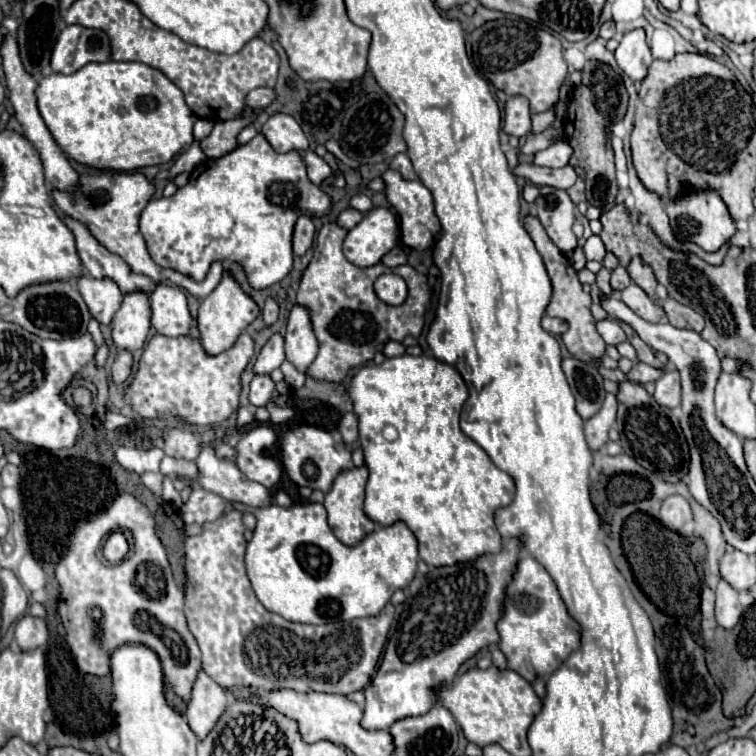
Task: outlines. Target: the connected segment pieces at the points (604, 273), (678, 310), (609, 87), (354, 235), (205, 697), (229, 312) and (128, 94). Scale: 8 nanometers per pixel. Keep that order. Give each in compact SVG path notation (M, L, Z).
M602 267L598 273L596 273L596 283L598 283L598 289L606 295L612 295L612 287L610 287L610 271L606 267Z
M666 303L664 309L666 309L666 315L674 327L692 329L698 333L704 329L704 317L700 317L694 309L684 307L680 303Z
M588 61L582 71L582 85L572 91L572 99L568 105L568 121L564 125L566 141L572 145L574 155L570 165L578 165L586 173L586 197L588 203L598 209L608 209L616 203L618 187L614 177L614 153L606 147L606 127L614 121L622 119L628 105L628 93L624 89L622 77L612 71L612 67Z
M384 207L368 211L362 221L348 231L344 241L344 255L358 267L372 267L396 247L400 241L400 227L396 215Z
M202 671L194 683L192 699L186 709L186 721L200 741L212 731L212 725L216 725L226 707L228 693Z
M224 273L220 285L206 297L200 301L200 309L198 309L198 331L200 331L200 343L204 347L204 351L208 355L218 355L226 349L230 349L236 343L236 337L258 317L260 309L258 305L238 287L238 283Z
M104 61L88 63L72 75L52 73L38 83L36 101L40 115L60 149L74 161L94 169L134 171L148 165L168 163L194 141L192 127L196 115L188 109L184 93L180 93L180 89L158 69L152 69L144 63Z

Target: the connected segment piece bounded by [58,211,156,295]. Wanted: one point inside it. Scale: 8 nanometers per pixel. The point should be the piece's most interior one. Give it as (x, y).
(97, 260)

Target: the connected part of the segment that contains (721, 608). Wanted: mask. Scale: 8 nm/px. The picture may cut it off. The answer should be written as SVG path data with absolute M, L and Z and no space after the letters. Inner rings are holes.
M722 579L716 587L716 611L714 613L716 613L716 623L722 629L732 629L742 615L742 605L738 601L738 591L732 589Z

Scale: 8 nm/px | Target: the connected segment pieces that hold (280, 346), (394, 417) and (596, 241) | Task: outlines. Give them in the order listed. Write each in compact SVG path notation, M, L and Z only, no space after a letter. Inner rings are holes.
M274 335L266 345L264 349L260 351L254 367L252 367L252 373L254 375L266 375L266 373L272 373L274 369L280 367L280 363L284 361L284 339L282 335Z
M426 355L386 358L380 365L368 363L358 369L346 387L346 395L358 417L358 441L370 471L364 513L380 525L404 521L416 535L420 559L426 565L458 565L486 553L498 553L502 537L494 525L494 511L512 501L514 481L490 461L480 445L462 433L458 417L468 399L468 387L456 367Z
M592 235L592 237L584 243L584 255L586 255L586 261L592 261L592 259L602 261L602 259L604 259L604 253L606 253L606 249L604 249L604 243L602 243L600 237Z

